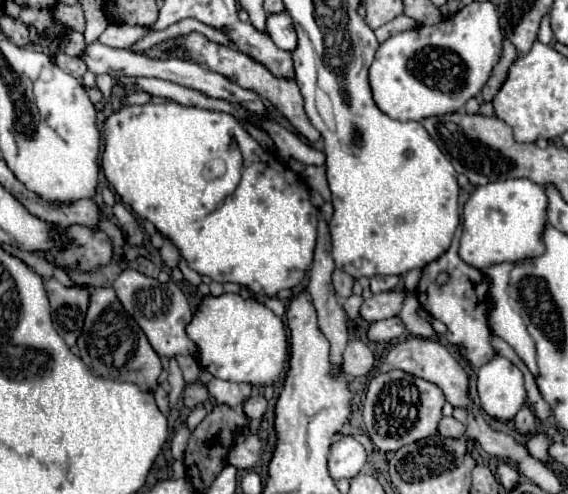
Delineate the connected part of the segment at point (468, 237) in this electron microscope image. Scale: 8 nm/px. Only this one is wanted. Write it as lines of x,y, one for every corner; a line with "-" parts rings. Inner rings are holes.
503,179
477,187
463,207
463,233
459,257
475,269
503,261
519,261
543,253
541,231
545,227
547,195
529,179

